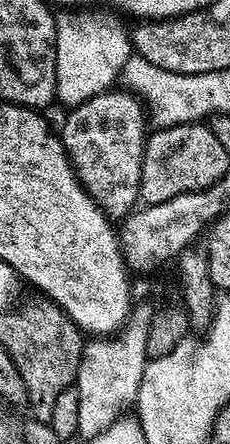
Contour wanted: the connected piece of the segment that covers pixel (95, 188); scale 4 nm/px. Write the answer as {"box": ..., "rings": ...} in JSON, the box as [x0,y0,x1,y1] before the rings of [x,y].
{"box":[58,87,150,219],"rings":[[[113,87],[86,99],[69,113],[72,114],[65,119],[64,130],[59,130],[58,136],[68,152],[72,170],[109,219],[127,217],[140,201],[144,145],[150,136],[144,101],[131,91]]]}

